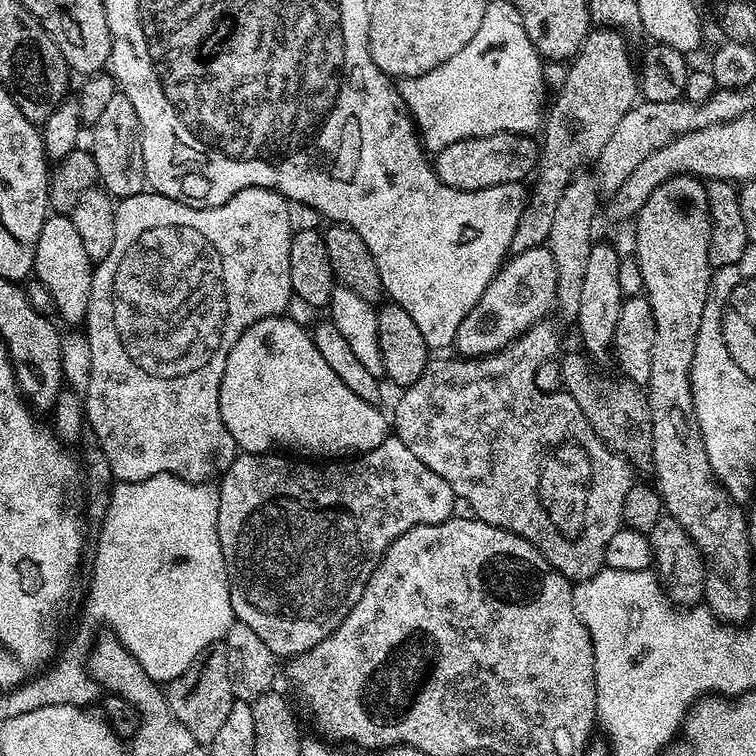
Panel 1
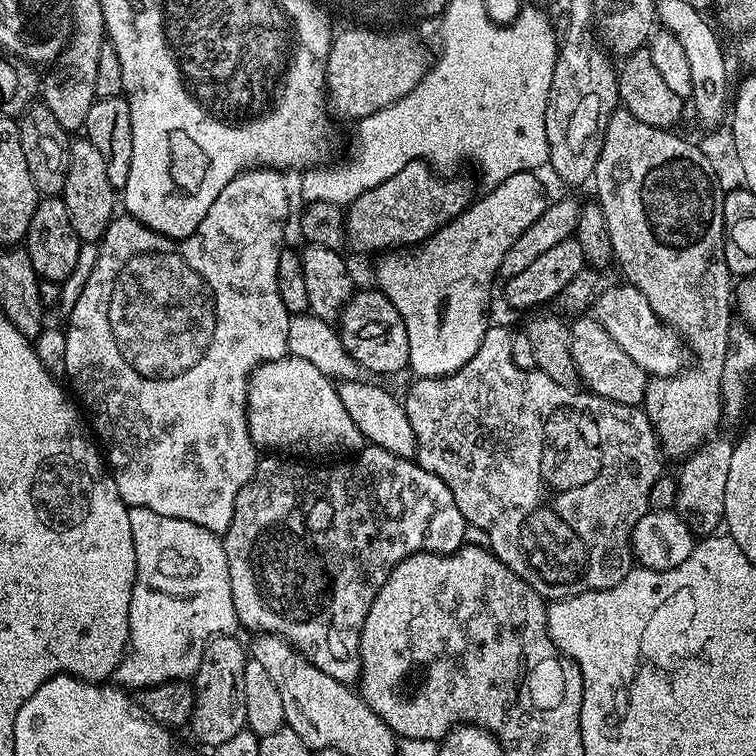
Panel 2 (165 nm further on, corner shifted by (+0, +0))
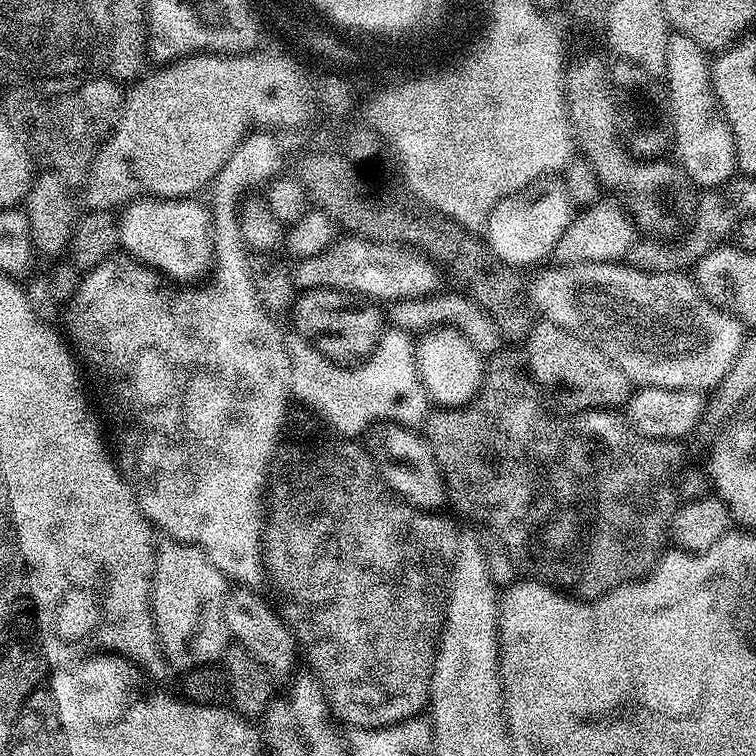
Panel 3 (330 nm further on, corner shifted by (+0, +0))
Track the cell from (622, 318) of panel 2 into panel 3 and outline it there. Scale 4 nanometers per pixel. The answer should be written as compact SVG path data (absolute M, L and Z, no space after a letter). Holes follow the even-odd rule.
M582 262L581 264L556 264L545 272L537 274L530 280L530 303L543 319L549 320L551 324L556 324L564 328L570 334L574 334L580 340L585 340L590 346L594 346L606 358L610 358L617 366L627 374L633 385L641 388L669 388L670 390L694 390L695 392L707 393L709 390L717 388L722 382L722 378L730 370L730 366L738 358L746 339L745 325L740 323L737 316L732 316L726 310L710 303L702 295L700 289L696 287L691 279L688 280L683 275L683 271L674 272L643 272L634 270L627 262Z

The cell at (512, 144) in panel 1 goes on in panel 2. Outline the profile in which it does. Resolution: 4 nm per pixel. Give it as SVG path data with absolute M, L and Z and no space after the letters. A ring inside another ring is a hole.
M419 159L402 166L402 170L394 174L394 178L386 178L386 182L354 198L351 204L347 205L344 214L344 239L347 247L352 247L356 252L374 252L378 248L390 250L395 246L415 246L433 236L439 228L459 216L470 203L467 186L460 180L447 180L444 176L447 175L441 174L431 164Z

